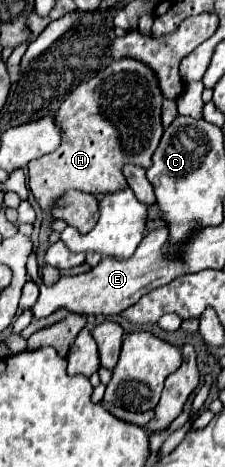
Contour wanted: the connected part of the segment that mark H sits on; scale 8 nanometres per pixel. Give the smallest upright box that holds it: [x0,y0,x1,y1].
[28,59,164,213]

